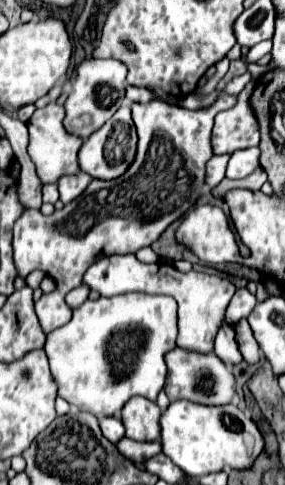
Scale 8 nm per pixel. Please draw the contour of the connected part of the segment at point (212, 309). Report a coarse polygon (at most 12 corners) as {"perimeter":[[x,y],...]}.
{"perimeter":[[97,260],[83,284],[101,296],[169,294],[177,346],[213,352],[235,294],[229,278],[145,264]]}

